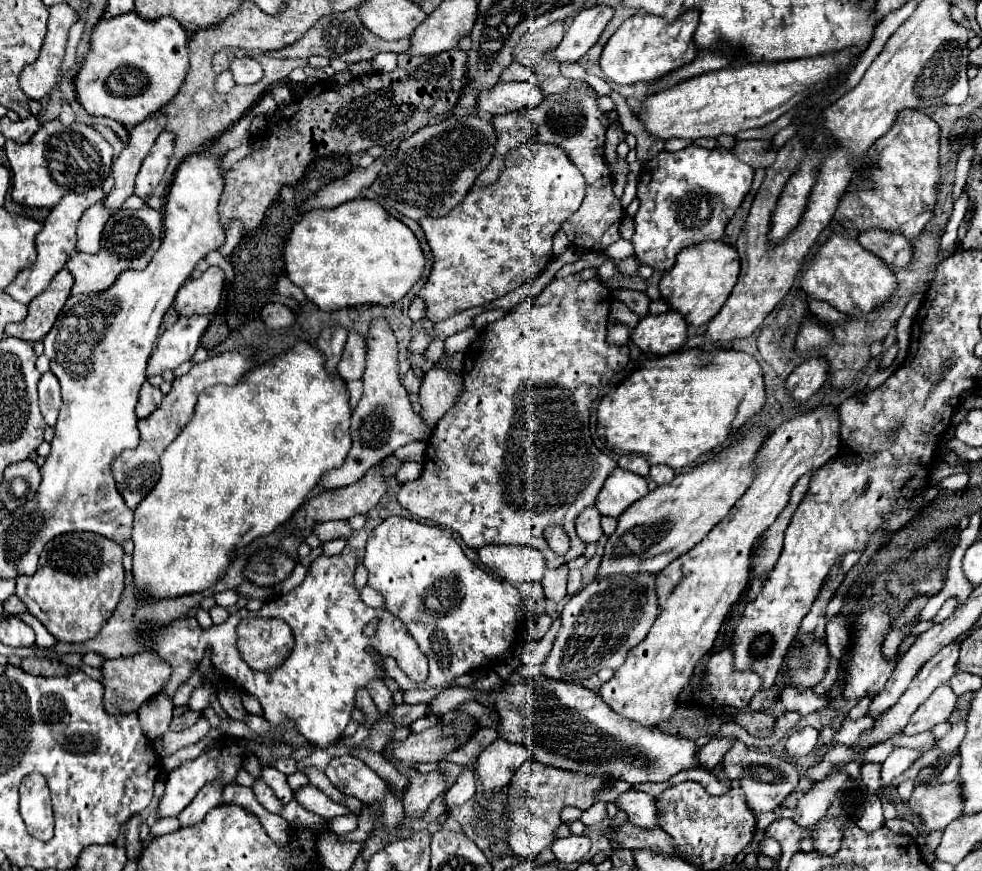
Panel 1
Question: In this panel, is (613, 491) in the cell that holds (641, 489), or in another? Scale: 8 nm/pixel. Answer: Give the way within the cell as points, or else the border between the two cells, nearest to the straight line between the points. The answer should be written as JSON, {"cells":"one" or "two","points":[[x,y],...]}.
{"cells":"one","points":[[629,481]]}

